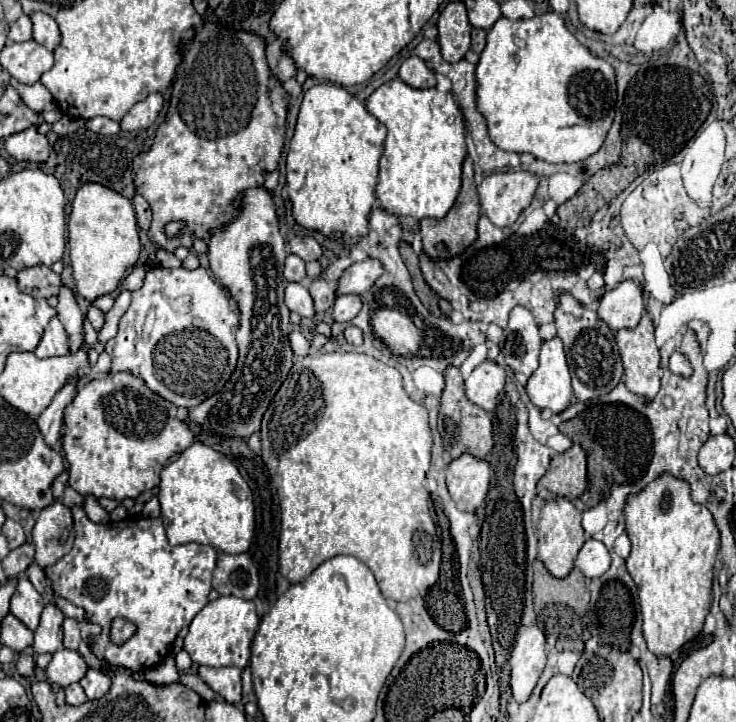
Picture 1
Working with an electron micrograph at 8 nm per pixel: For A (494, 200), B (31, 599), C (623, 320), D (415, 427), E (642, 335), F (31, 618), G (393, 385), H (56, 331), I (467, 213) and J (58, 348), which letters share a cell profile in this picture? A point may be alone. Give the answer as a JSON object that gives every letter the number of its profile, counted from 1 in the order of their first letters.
{"A":1,"B":2,"C":3,"D":4,"E":5,"F":2,"G":4,"H":6,"I":7,"J":6}

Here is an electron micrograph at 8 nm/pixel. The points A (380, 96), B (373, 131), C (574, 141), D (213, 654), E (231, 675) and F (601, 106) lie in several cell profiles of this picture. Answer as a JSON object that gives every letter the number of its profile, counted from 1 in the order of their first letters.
{"A":1,"B":2,"C":3,"D":4,"E":5,"F":3}

